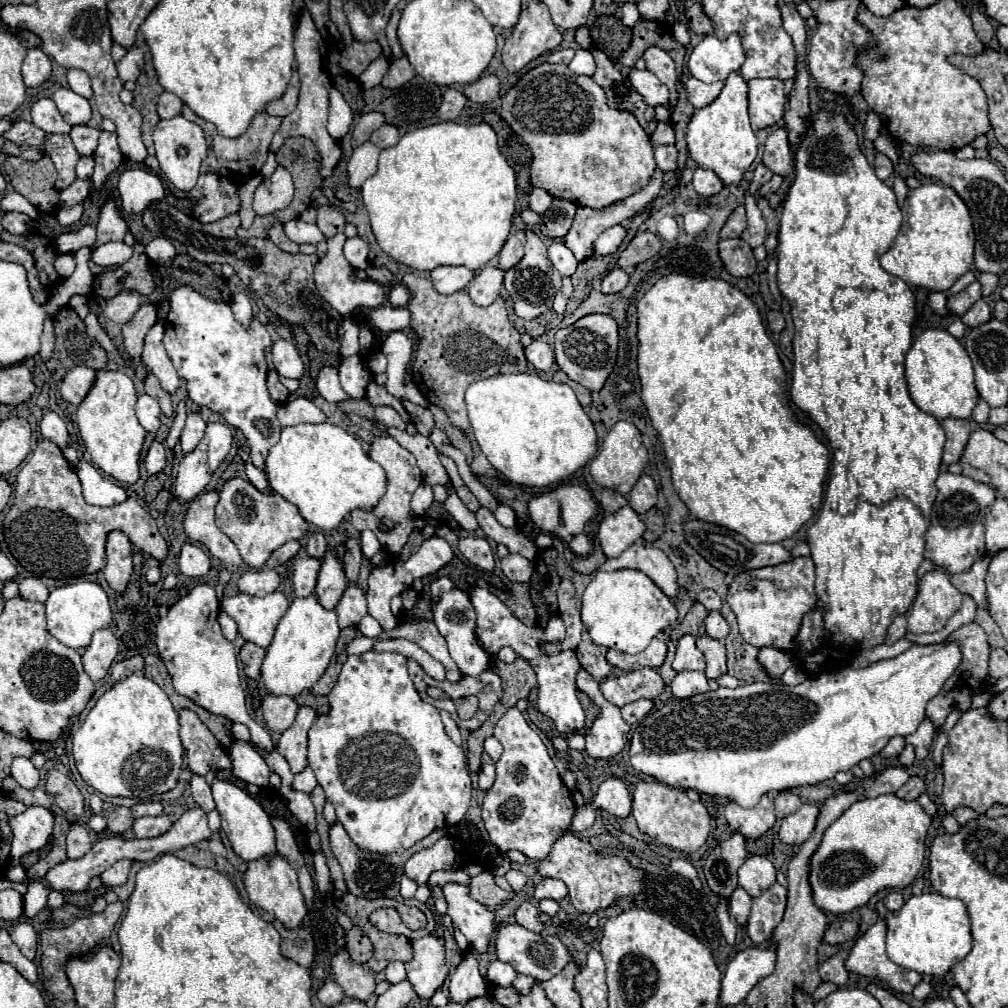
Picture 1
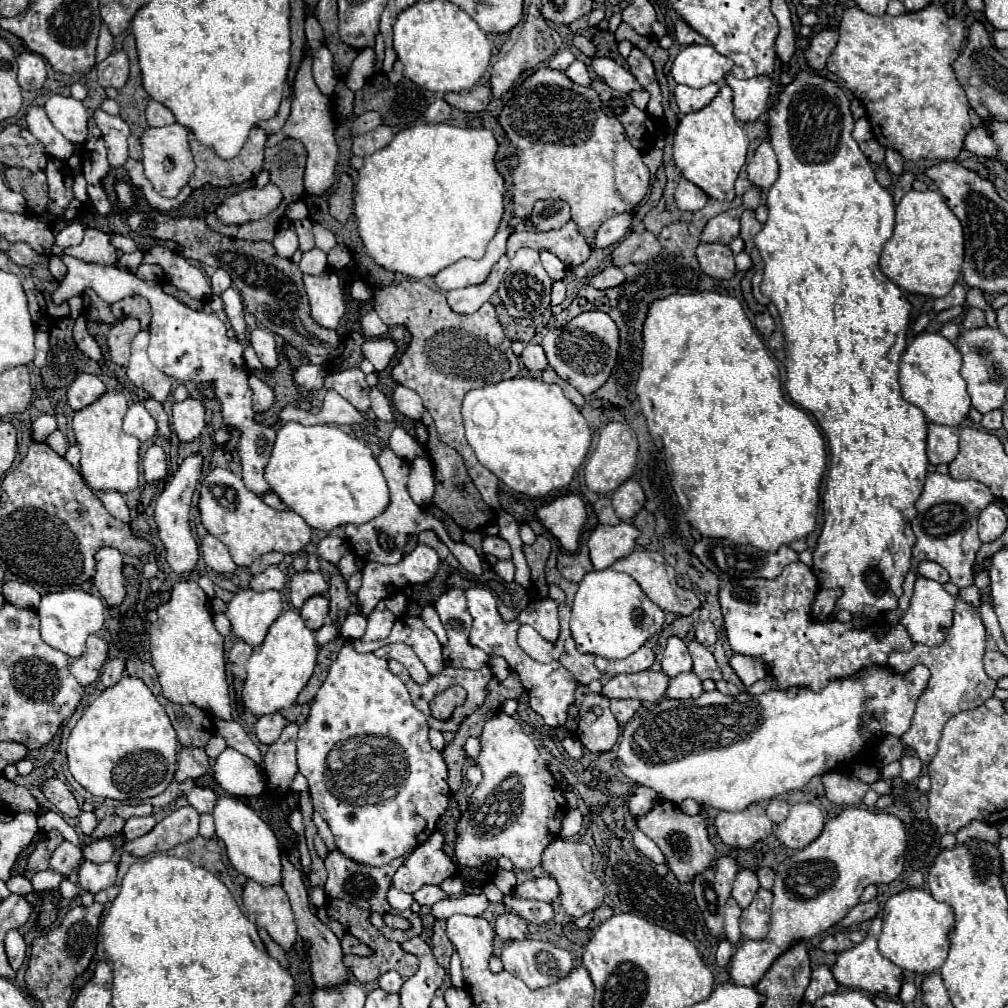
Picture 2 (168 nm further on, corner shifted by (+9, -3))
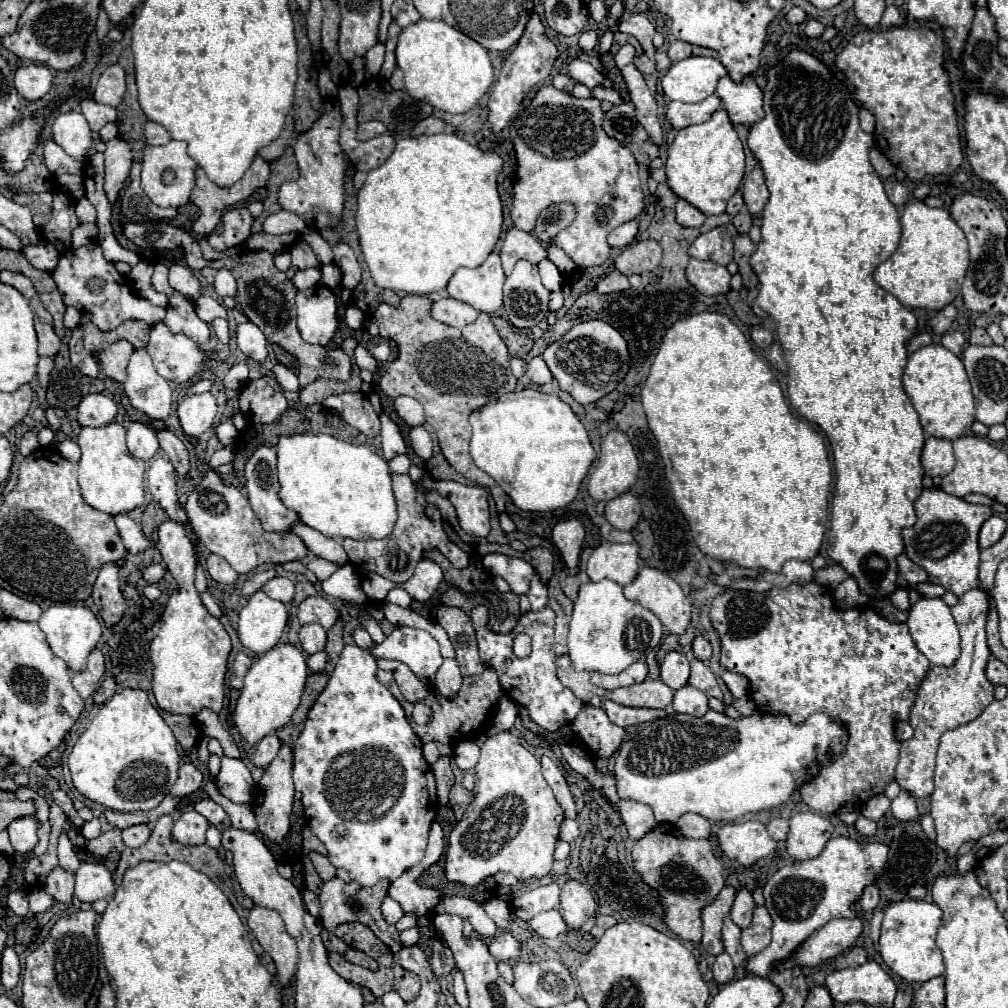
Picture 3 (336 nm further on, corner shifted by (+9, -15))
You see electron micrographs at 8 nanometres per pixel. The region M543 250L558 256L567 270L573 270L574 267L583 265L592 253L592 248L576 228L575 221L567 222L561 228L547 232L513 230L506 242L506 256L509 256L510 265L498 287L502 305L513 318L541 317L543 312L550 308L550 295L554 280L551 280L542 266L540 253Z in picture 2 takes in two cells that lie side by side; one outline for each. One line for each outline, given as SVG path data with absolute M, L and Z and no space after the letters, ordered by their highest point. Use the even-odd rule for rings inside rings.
M575 221L547 232L513 230L506 242L506 256L513 259L519 249L524 247L539 253L543 250L552 252L565 264L567 270L583 265L592 253L592 248L576 228Z
M520 248L505 272L504 278L499 283L498 293L502 305L513 318L533 319L541 317L543 312L550 308L550 295L554 280L551 280L543 268L540 253L532 248Z

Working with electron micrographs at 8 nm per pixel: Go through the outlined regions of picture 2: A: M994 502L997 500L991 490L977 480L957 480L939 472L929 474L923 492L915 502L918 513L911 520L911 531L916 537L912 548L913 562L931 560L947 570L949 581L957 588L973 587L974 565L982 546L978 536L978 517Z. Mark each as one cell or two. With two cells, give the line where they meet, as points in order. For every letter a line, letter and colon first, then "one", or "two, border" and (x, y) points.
A: one

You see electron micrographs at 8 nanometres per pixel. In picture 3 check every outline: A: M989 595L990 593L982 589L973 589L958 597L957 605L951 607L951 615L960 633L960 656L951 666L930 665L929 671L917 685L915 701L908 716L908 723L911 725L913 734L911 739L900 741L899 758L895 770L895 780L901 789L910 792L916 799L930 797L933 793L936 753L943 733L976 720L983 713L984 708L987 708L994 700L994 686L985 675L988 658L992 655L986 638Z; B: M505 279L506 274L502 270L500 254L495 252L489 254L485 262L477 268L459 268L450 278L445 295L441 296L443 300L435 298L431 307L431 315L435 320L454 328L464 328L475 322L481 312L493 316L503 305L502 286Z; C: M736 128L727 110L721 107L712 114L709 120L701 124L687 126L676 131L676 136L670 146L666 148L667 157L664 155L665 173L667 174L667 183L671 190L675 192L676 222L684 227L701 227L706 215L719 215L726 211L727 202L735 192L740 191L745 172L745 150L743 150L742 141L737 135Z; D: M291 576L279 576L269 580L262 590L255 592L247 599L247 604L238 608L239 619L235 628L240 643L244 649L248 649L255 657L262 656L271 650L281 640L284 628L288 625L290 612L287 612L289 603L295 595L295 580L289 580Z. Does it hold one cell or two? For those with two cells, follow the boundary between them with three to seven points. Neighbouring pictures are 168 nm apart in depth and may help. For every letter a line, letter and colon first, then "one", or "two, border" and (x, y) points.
A: one
B: two, border (444, 295), (465, 301), (480, 312)
C: two, border (675, 198), (682, 197), (686, 199), (706, 214)
D: two, border (261, 590), (274, 599), (287, 606)

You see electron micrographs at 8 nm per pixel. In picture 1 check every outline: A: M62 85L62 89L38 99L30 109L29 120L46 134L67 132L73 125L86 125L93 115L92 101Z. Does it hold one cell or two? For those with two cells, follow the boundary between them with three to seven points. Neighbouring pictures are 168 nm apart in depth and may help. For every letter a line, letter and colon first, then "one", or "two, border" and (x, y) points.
A: two, border (50, 95), (63, 120), (70, 126)

